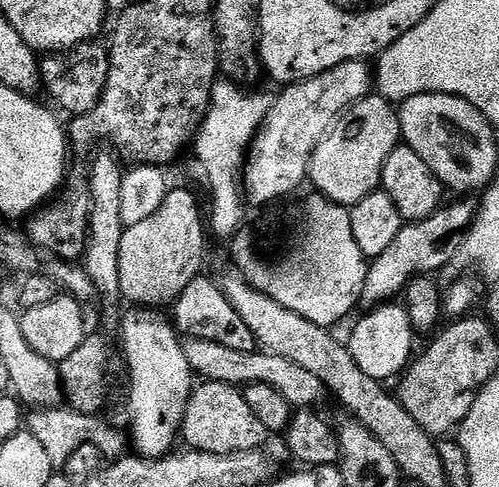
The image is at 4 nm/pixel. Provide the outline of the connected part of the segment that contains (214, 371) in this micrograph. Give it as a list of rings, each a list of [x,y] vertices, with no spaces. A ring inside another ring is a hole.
[[[186,338],[182,342],[184,357],[191,370],[199,379],[208,382],[223,382],[229,386],[245,388],[252,384],[266,384],[288,400],[291,408],[314,408],[324,395],[324,387],[317,376],[300,368],[300,364],[292,364],[284,356],[259,352],[235,352],[233,348],[223,348],[220,344],[212,344],[210,340]]]

